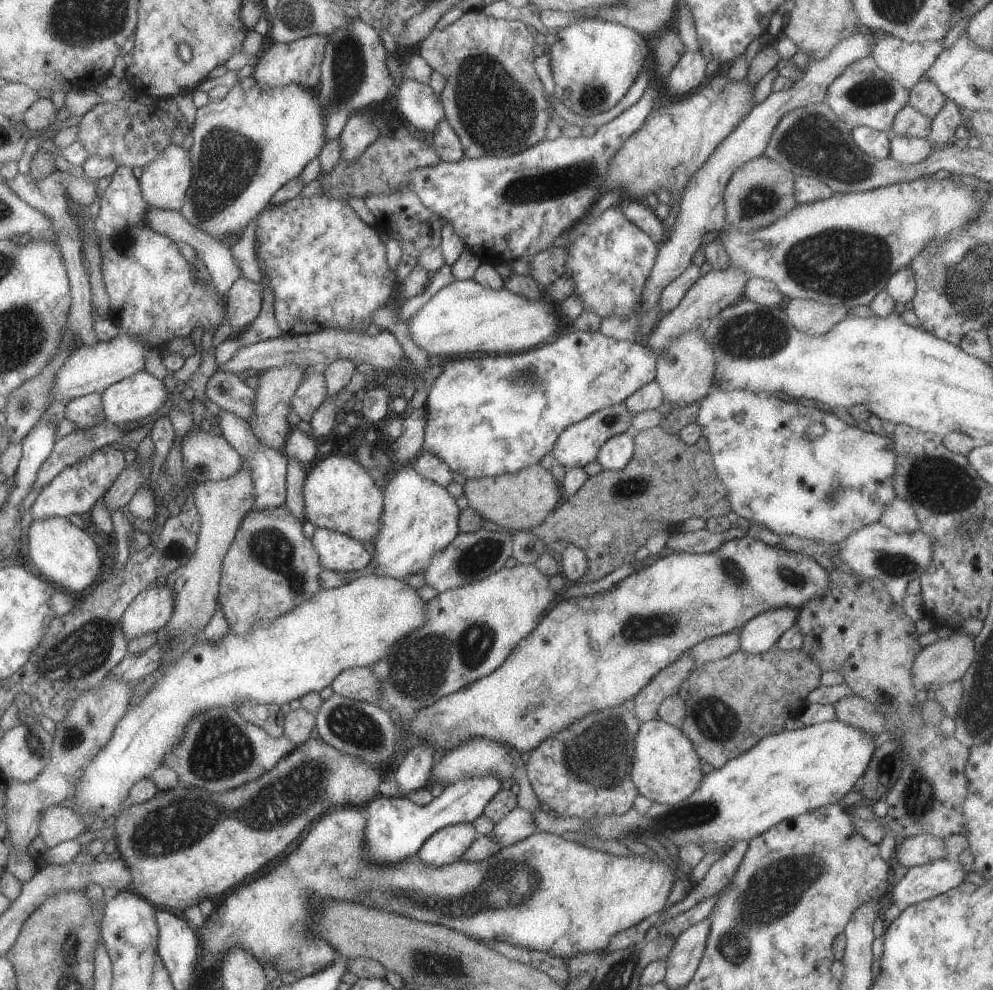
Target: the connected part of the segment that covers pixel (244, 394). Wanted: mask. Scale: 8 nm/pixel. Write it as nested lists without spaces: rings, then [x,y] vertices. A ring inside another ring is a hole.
[[[216,371],[206,383],[205,394],[221,409],[244,417],[248,422],[255,399],[255,390],[248,387],[237,373]]]

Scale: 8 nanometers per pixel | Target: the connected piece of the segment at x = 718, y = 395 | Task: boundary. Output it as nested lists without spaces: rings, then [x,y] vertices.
[[[719,388],[710,389],[709,393],[701,400],[697,423],[710,444],[713,463],[716,472],[729,492],[730,506],[738,516],[755,522],[764,528],[769,528],[778,536],[797,536],[801,539],[812,539],[825,543],[842,543],[850,533],[878,522],[886,507],[895,499],[894,475],[896,472],[896,451],[894,441],[886,435],[863,431],[861,425],[852,426],[840,420],[833,412],[822,409],[806,407],[796,400],[786,399],[782,395],[768,394],[767,391],[756,394],[752,391],[734,389],[723,391]]]

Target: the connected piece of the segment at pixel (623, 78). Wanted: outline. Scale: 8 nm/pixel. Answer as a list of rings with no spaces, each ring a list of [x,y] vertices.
[[[580,19],[556,32],[558,40],[554,45],[549,45],[548,52],[555,80],[555,97],[579,117],[593,117],[614,108],[642,71],[648,56],[648,38],[631,28],[600,19]]]

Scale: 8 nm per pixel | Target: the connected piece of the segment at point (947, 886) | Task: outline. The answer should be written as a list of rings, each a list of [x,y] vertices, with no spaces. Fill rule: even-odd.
[[[954,858],[913,866],[892,890],[893,907],[909,907],[944,894],[966,881],[966,877],[962,864]]]

